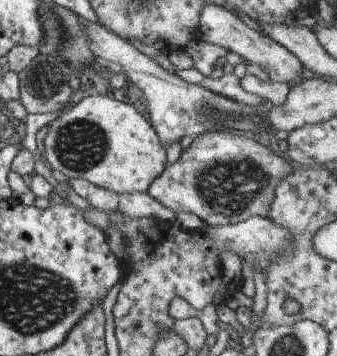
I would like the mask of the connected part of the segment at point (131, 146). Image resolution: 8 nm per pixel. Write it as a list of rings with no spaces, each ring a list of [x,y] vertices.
[[[79,95],[59,116],[42,129],[38,137],[39,151],[47,169],[57,170],[67,178],[84,178],[115,194],[145,193],[149,184],[163,172],[165,148],[161,146],[152,124],[133,105],[107,95]]]

